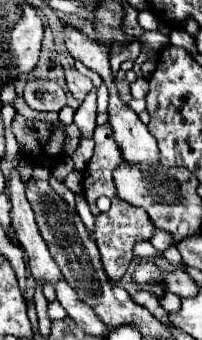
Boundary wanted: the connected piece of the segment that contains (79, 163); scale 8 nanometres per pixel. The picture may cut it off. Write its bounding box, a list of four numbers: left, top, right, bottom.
[71,139,93,171]

